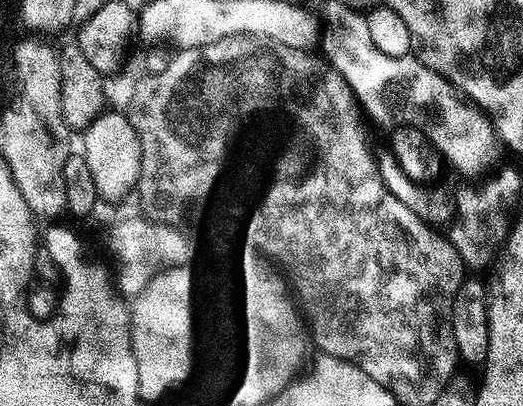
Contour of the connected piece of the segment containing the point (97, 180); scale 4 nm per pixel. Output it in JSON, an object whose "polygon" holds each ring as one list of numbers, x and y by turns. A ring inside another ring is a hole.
{"polygon":[[104,110,82,133,81,154,93,176,96,197,103,200,123,200,136,191,141,170,141,148,137,134,122,111]]}

